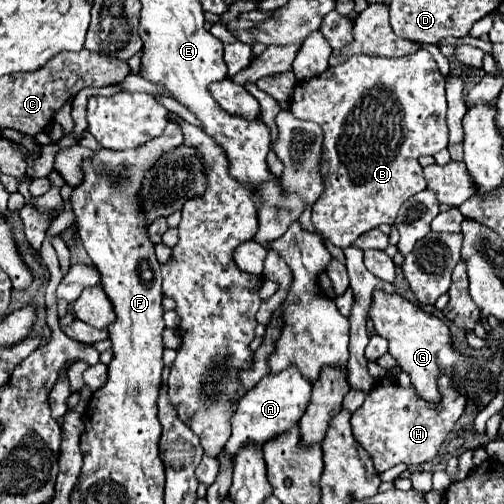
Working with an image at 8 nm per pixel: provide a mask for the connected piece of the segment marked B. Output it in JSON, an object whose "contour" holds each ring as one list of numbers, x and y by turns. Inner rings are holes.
{"contour":[[426,49,402,59,352,55,342,65,328,67,322,75,296,83,290,111,300,119,316,121,324,129,322,177,326,189,312,205,316,233,336,247,346,249,362,233,384,223,394,225,402,203,424,189,424,173,418,157,434,155,448,147,446,107,444,77]]}

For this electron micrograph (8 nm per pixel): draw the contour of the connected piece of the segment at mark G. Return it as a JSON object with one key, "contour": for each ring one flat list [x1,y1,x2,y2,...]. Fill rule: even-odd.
{"contour":[[376,289,372,293,372,301,374,303,370,307,368,317,372,319,376,333,380,337,388,339,390,355,398,361,400,369,412,377,412,385,418,391,418,395,430,403,438,403,440,401,440,393,436,387,438,373,446,371,448,375,452,375,452,371,456,369,460,379,464,379,464,375,468,373,474,359,464,357,452,349,450,331,448,331,446,323,442,323,438,317,422,311,416,303,404,299,402,295,388,295,388,293]]}

